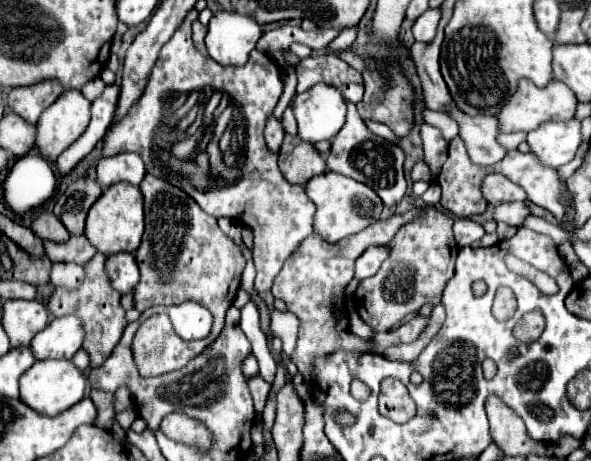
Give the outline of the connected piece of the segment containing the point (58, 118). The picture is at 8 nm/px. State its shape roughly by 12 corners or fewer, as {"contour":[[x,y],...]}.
{"contour":[[69,89],[39,117],[35,143],[57,157],[83,135],[91,103]]}

